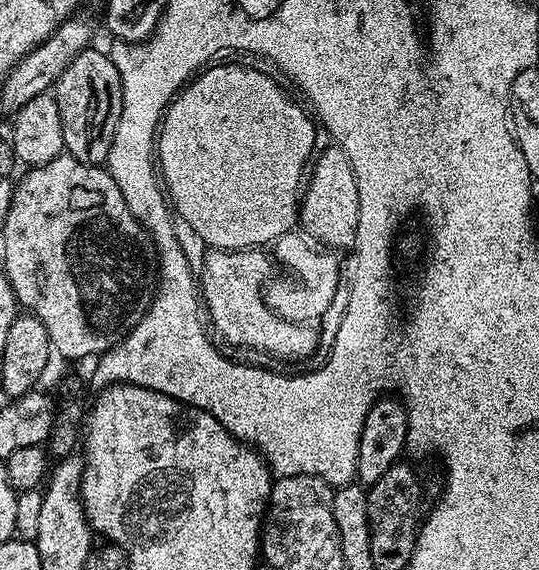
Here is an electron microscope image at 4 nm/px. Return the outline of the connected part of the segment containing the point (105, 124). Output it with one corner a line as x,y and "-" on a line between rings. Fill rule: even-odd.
95,48
83,49
59,74
51,92
57,97
59,122
63,122
65,152
84,164
101,166
108,161
119,114
123,114
123,86
113,59
-
104,128
105,132
101,132

